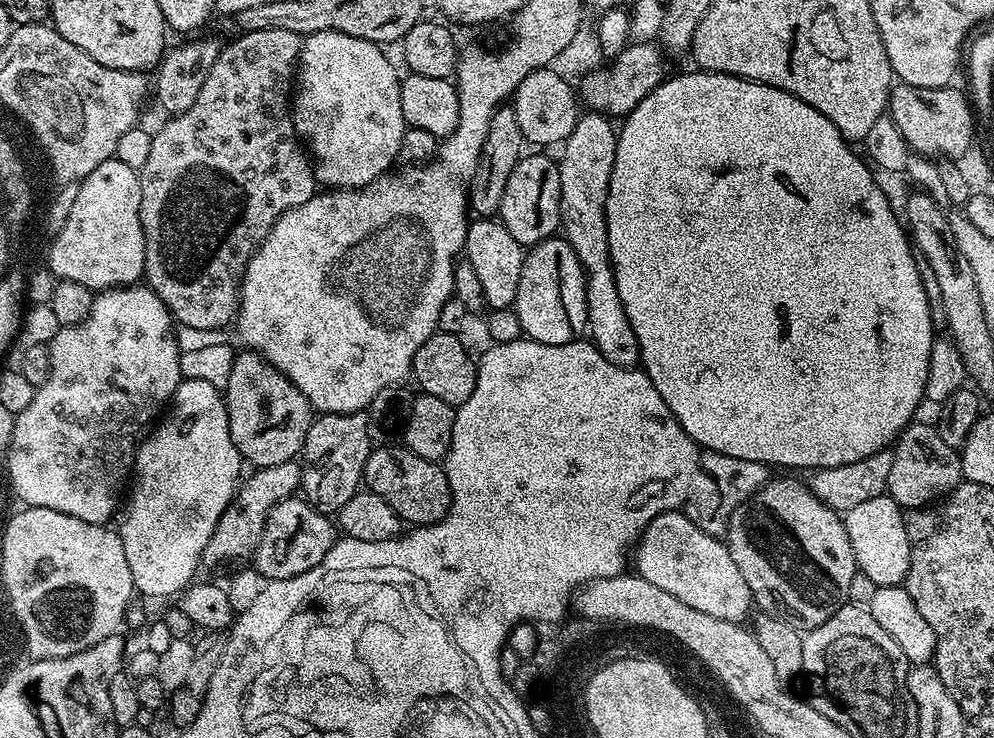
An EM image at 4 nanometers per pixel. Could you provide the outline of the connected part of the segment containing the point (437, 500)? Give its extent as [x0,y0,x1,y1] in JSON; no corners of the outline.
[363,446,452,526]

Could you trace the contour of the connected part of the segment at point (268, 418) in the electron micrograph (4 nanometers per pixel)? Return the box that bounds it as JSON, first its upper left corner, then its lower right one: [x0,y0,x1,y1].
[222,350,314,469]

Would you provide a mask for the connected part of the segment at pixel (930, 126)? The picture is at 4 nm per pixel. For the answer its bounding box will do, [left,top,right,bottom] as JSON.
[887,83,974,158]

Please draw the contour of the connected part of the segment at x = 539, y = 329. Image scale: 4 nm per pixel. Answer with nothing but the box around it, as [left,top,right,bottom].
[514,235,588,346]

